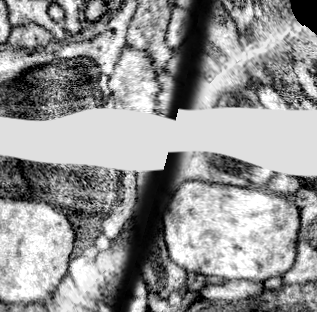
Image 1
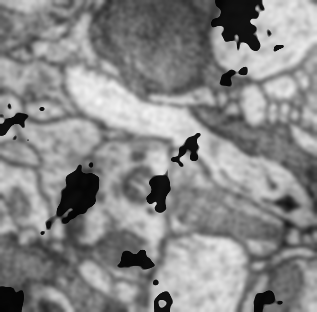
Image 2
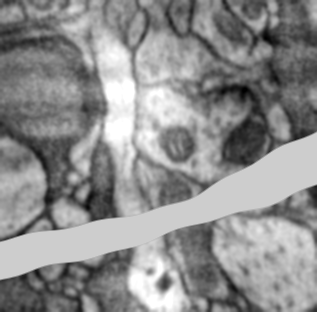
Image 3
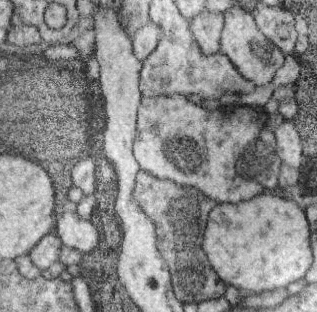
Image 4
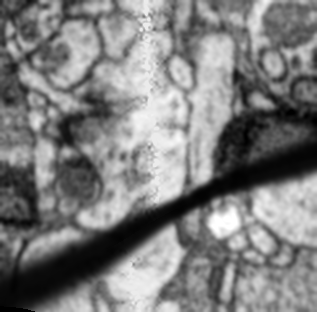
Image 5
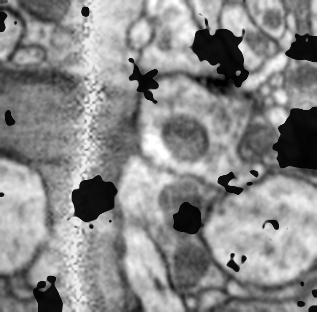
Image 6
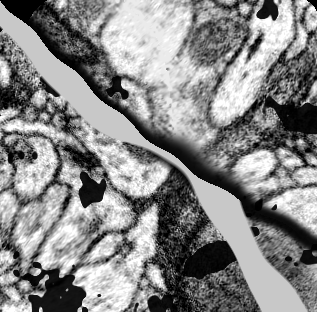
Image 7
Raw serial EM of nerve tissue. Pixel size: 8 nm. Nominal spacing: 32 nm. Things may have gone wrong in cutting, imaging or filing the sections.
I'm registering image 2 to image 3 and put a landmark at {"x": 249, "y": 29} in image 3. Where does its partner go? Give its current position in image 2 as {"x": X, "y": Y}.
{"x": 14, "y": 221}

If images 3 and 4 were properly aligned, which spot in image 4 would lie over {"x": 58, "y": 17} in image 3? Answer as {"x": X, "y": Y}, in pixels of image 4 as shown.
{"x": 71, "y": 34}

